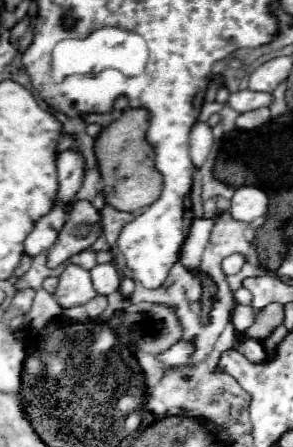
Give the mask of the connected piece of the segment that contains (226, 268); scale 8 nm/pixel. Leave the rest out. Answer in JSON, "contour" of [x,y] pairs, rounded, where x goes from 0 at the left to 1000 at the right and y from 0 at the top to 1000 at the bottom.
{"contour":[[[788,570],[788,575],[761,579],[754,602],[761,602],[761,611],[768,611],[768,615],[802,615],[802,611],[816,611],[816,606],[823,606],[829,588],[836,588],[836,575],[829,575],[829,570]]]}

